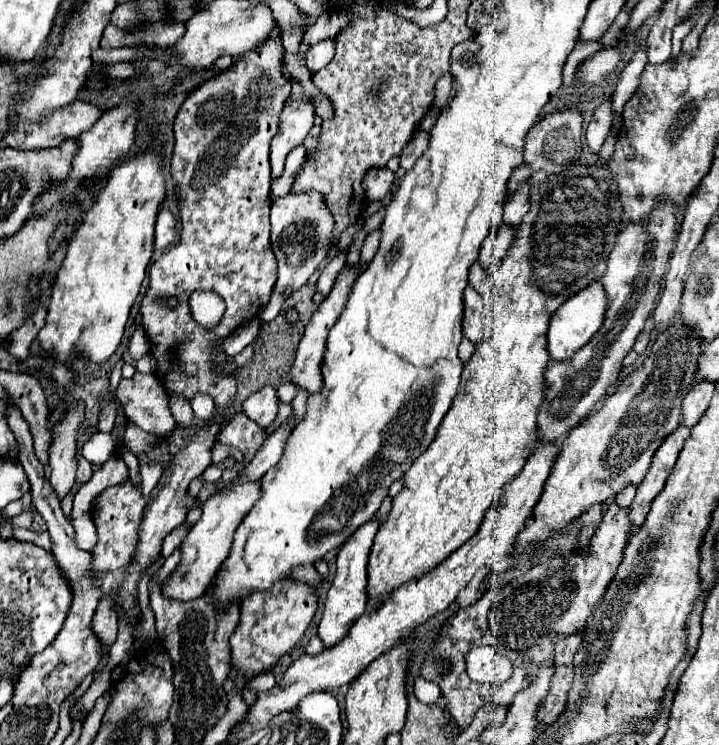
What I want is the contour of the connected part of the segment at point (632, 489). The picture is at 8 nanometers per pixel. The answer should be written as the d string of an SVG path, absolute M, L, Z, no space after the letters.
M628 485L624 490L616 495L614 501L623 508L629 508L635 497L636 490L636 486Z

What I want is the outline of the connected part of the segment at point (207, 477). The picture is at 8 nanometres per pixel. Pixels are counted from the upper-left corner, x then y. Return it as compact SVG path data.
M224 460L224 462L220 462L220 464L212 464L212 466L202 474L202 476L204 476L204 484L220 480L222 472L224 472L226 468L230 468L230 466L232 466L232 460Z

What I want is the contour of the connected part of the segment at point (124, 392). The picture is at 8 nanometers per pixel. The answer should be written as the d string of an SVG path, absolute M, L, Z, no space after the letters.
M134 374L132 378L122 378L116 394L126 418L142 430L156 436L166 436L176 428L168 408L166 390L156 376Z

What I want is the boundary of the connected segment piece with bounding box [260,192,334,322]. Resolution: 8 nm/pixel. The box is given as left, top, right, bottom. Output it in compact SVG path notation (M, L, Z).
M308 192L308 194L288 194L284 198L274 198L272 200L272 210L270 210L270 224L272 224L272 248L278 260L278 276L284 278L284 284L276 284L270 302L262 308L260 318L264 322L270 322L278 316L282 304L284 304L284 296L282 288L290 288L290 292L296 292L302 284L306 284L306 280L312 276L312 272L316 270L316 266L324 260L328 248L330 248L330 236L332 236L332 228L334 228L334 220L326 208L326 204L322 204L322 196L318 192Z

